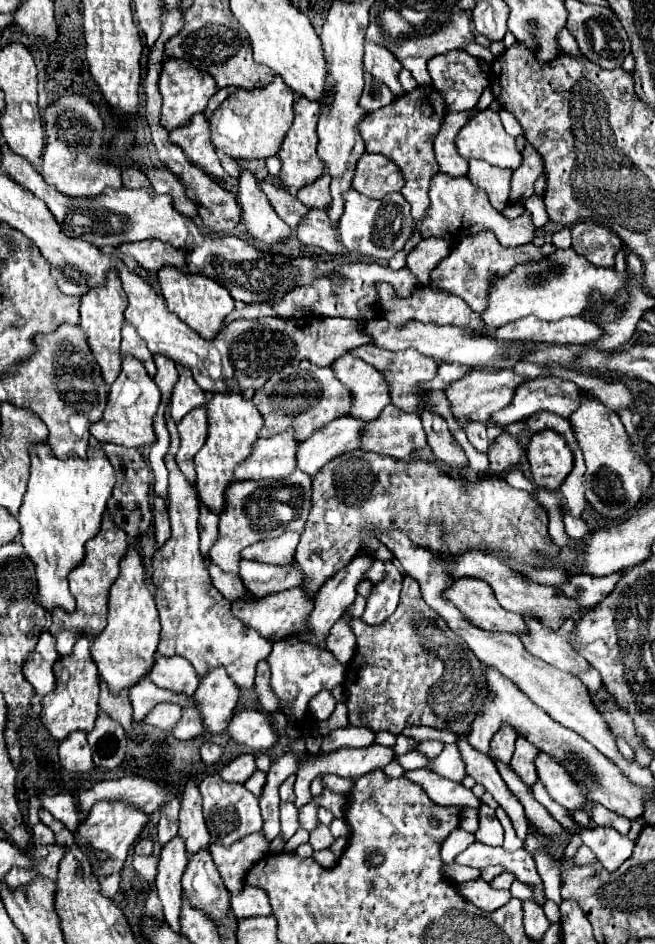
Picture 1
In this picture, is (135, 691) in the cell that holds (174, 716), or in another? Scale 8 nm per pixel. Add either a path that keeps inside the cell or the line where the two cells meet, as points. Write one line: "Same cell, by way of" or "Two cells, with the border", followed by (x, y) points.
Two cells, with the border (142, 722), (152, 711), (152, 708), (162, 702), (171, 702), (182, 707)

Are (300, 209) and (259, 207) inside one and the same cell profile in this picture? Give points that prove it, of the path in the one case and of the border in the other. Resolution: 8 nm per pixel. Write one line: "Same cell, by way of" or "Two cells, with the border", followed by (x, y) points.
Two cells, with the border (259, 181), (260, 188), (268, 197), (270, 204), (272, 204), (272, 208), (276, 210), (276, 214), (278, 214), (278, 216), (294, 232)

